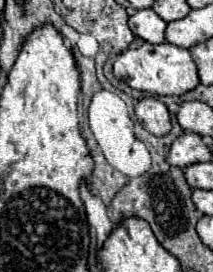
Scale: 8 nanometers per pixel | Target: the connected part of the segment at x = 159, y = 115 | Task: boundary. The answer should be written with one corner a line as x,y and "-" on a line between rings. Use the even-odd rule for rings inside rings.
142,98
136,104
136,118
154,136
166,136
172,128
168,108
156,98

